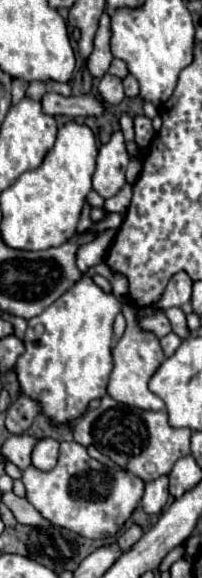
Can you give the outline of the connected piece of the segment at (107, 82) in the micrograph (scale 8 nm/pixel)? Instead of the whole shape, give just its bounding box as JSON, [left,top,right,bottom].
[99,75,123,105]

